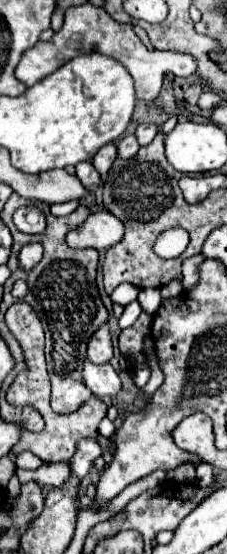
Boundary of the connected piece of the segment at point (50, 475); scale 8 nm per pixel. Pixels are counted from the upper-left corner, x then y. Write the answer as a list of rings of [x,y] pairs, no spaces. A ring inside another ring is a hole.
[[[69,462],[43,463],[35,471],[17,469],[16,473],[21,484],[33,480],[55,488],[60,487],[70,475],[70,464]]]

